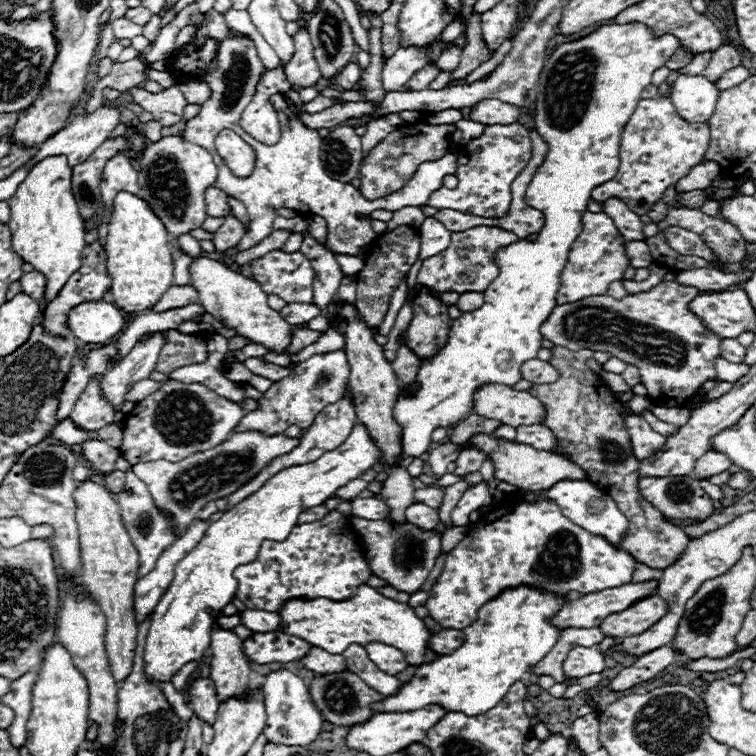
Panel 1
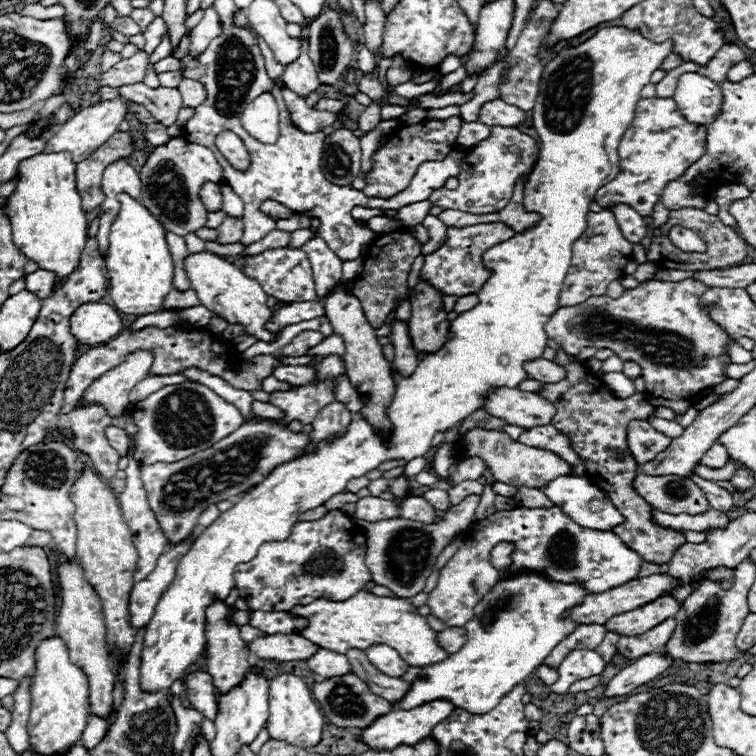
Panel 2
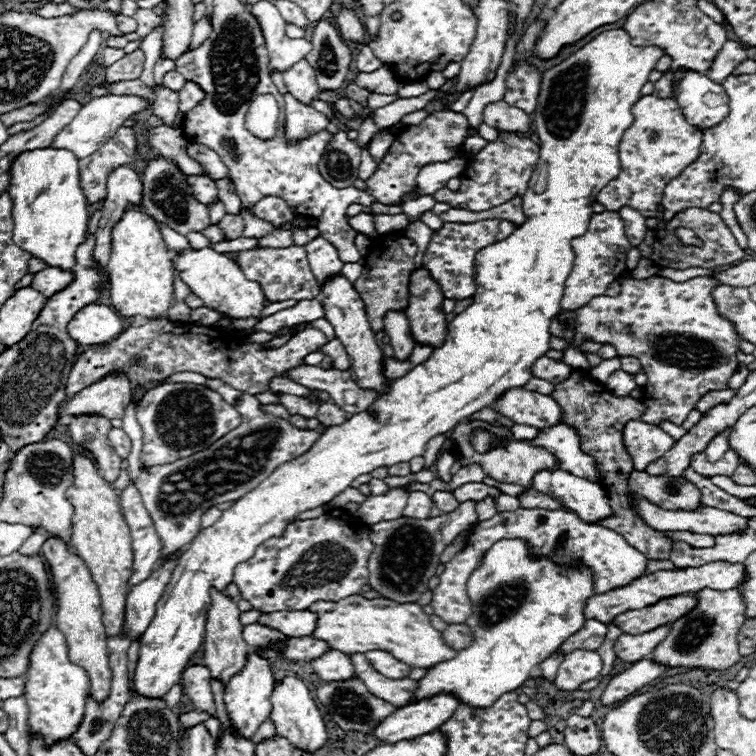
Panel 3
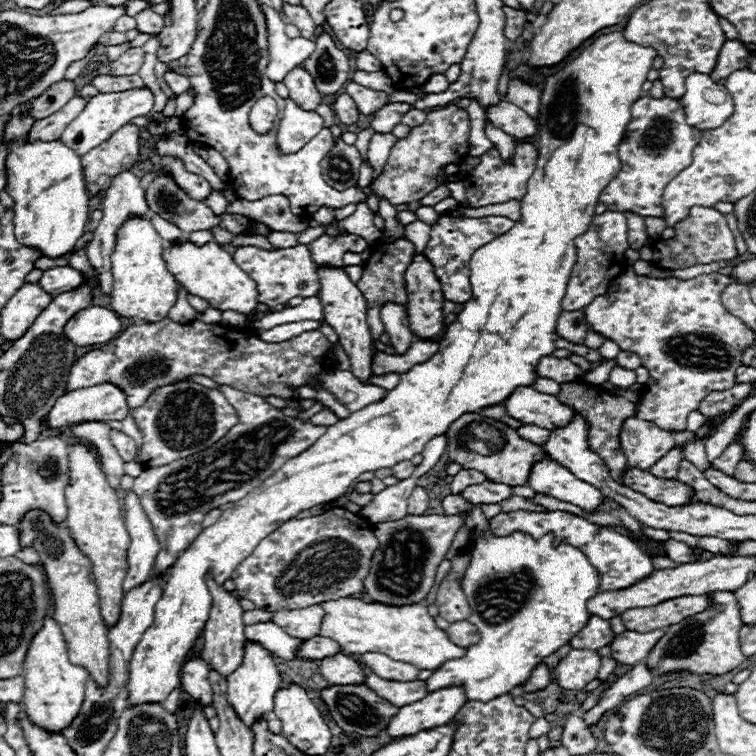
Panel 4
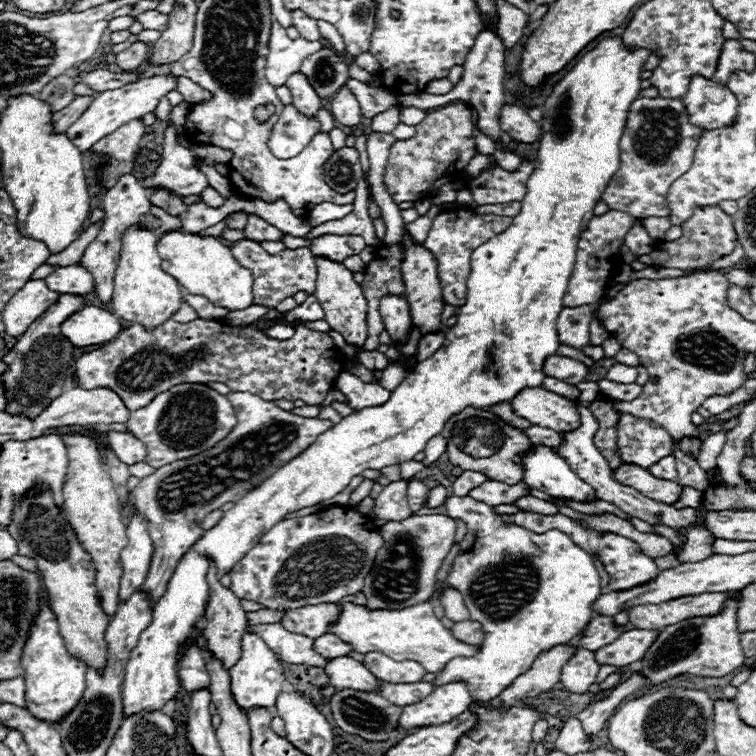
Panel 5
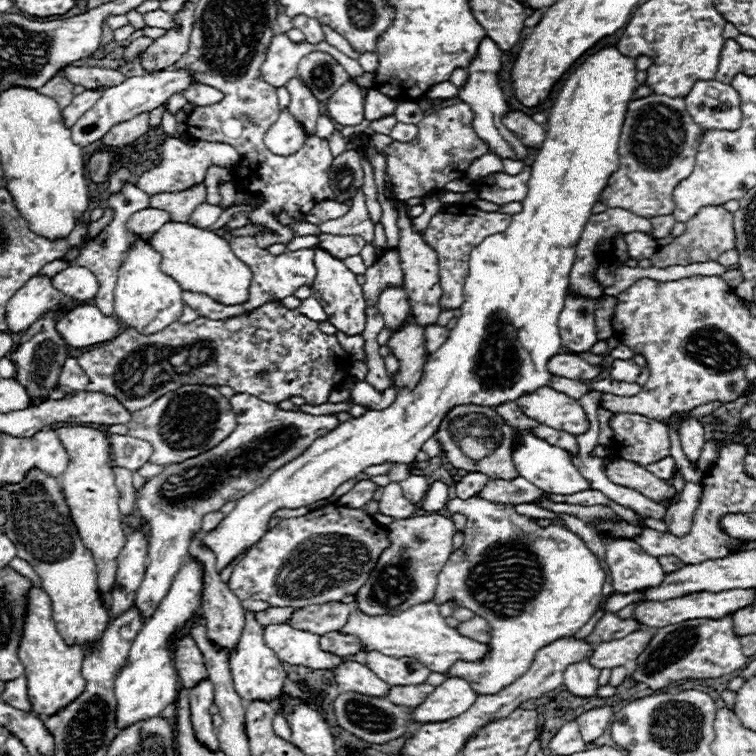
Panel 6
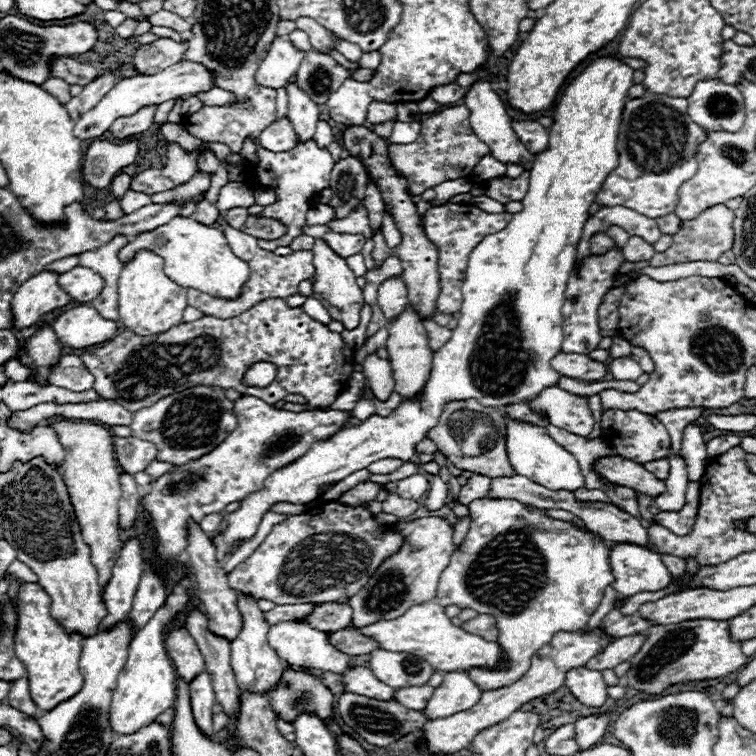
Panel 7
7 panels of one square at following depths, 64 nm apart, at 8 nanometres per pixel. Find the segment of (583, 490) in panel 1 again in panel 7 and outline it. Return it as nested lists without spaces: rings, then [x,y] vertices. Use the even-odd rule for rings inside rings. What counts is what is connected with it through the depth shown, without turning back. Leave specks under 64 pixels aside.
[[[508,420],[506,428],[508,428],[506,452],[516,474],[528,476],[530,480],[536,480],[536,484],[544,488],[552,488],[552,490],[574,492],[578,488],[584,488],[584,476],[580,472],[576,458],[568,450],[564,450],[560,444],[556,444],[546,434],[546,428],[534,426],[528,422],[512,422],[512,420]]]

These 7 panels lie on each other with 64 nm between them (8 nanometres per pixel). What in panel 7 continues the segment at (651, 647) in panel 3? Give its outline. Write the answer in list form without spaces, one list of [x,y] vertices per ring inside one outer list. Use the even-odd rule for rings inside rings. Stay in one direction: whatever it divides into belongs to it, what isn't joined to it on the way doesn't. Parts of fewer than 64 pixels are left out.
[[[632,634],[632,636],[618,638],[614,642],[610,642],[602,652],[598,652],[594,658],[590,658],[586,662],[586,668],[592,668],[592,670],[614,668],[614,666],[630,660],[632,656],[636,656],[636,652],[640,652],[644,640],[646,640],[646,634]]]

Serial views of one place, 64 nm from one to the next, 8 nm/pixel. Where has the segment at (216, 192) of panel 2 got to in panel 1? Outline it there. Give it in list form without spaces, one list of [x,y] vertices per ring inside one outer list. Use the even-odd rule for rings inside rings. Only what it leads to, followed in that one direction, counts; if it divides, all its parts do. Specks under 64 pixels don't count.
[[[212,186],[206,190],[206,208],[208,208],[206,210],[208,216],[216,216],[216,218],[230,216],[230,204],[228,204],[226,194]]]

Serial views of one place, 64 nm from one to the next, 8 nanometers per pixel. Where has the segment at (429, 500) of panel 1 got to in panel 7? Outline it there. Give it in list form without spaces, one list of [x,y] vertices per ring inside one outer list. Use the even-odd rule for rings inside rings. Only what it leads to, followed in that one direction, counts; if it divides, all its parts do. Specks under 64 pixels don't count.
[[[474,500],[468,504],[470,512],[470,530],[462,546],[452,554],[448,568],[440,574],[440,584],[434,602],[440,606],[458,606],[472,608],[478,614],[490,614],[498,622],[498,644],[508,656],[510,664],[496,668],[470,668],[468,676],[480,686],[480,690],[496,690],[516,682],[528,668],[536,650],[552,640],[556,632],[576,632],[584,628],[590,616],[596,612],[604,588],[614,582],[610,564],[608,564],[608,546],[592,534],[574,528],[568,522],[550,520],[542,510],[534,508],[532,512],[524,510],[524,504],[516,500]]]

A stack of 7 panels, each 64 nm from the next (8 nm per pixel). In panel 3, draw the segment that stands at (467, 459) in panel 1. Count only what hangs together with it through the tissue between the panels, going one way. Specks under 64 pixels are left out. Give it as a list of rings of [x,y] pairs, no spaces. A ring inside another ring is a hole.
[[[468,464],[468,466],[462,466],[450,480],[450,490],[456,490],[460,484],[466,484],[466,482],[482,482],[484,480],[484,470],[480,468],[480,464]]]

